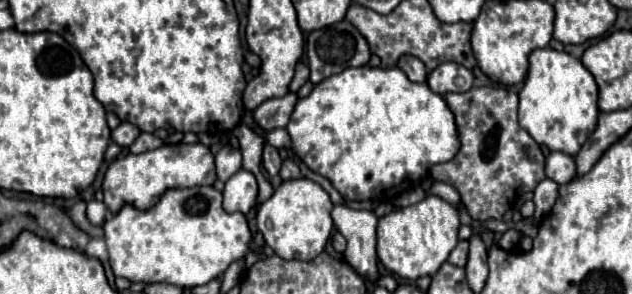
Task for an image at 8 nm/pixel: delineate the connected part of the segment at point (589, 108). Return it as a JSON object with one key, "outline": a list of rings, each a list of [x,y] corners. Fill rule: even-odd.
{"outline":[[[551,47],[535,49],[529,55],[529,73],[519,91],[519,125],[539,145],[573,155],[587,141],[589,133],[593,133],[597,117],[597,83],[583,63],[565,51]]]}

